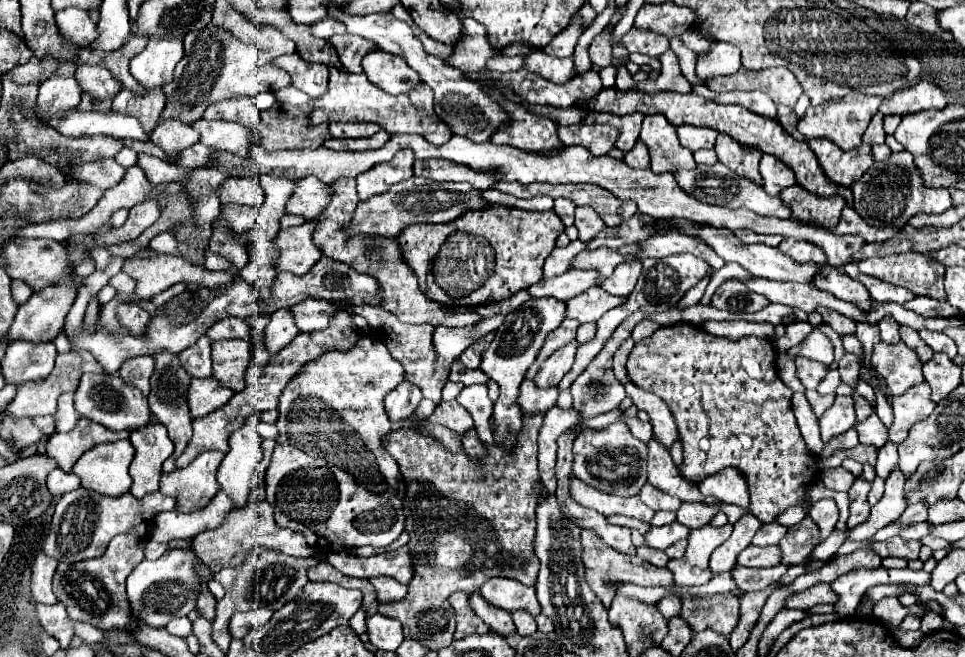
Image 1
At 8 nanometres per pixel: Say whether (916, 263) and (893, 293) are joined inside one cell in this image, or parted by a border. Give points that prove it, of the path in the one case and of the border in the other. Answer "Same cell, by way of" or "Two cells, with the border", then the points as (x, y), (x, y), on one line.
Two cells, with the border (858, 263), (860, 272), (873, 276), (875, 279), (883, 280), (885, 283), (907, 288), (907, 291), (913, 292), (915, 295)

